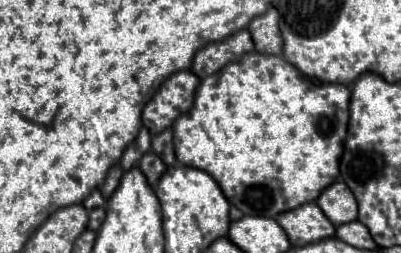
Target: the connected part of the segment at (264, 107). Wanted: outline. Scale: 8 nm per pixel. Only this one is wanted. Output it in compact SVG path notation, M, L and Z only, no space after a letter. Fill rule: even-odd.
M257 51L245 53L243 61L233 61L229 65L225 65L219 73L213 73L209 77L205 77L197 91L195 91L195 103L191 107L189 113L181 115L175 123L173 123L173 143L175 143L175 155L179 159L179 163L189 165L189 167L197 167L207 171L221 187L223 195L227 197L229 203L233 203L239 211L243 211L245 215L263 215L263 217L277 217L283 211L295 209L303 203L311 203L315 201L321 191L325 187L329 187L329 183L333 183L339 175L339 157L343 153L343 137L345 137L345 125L349 119L349 89L345 85L315 85L307 75L303 75L301 71L297 71L291 63L287 63L281 55L263 55Z

